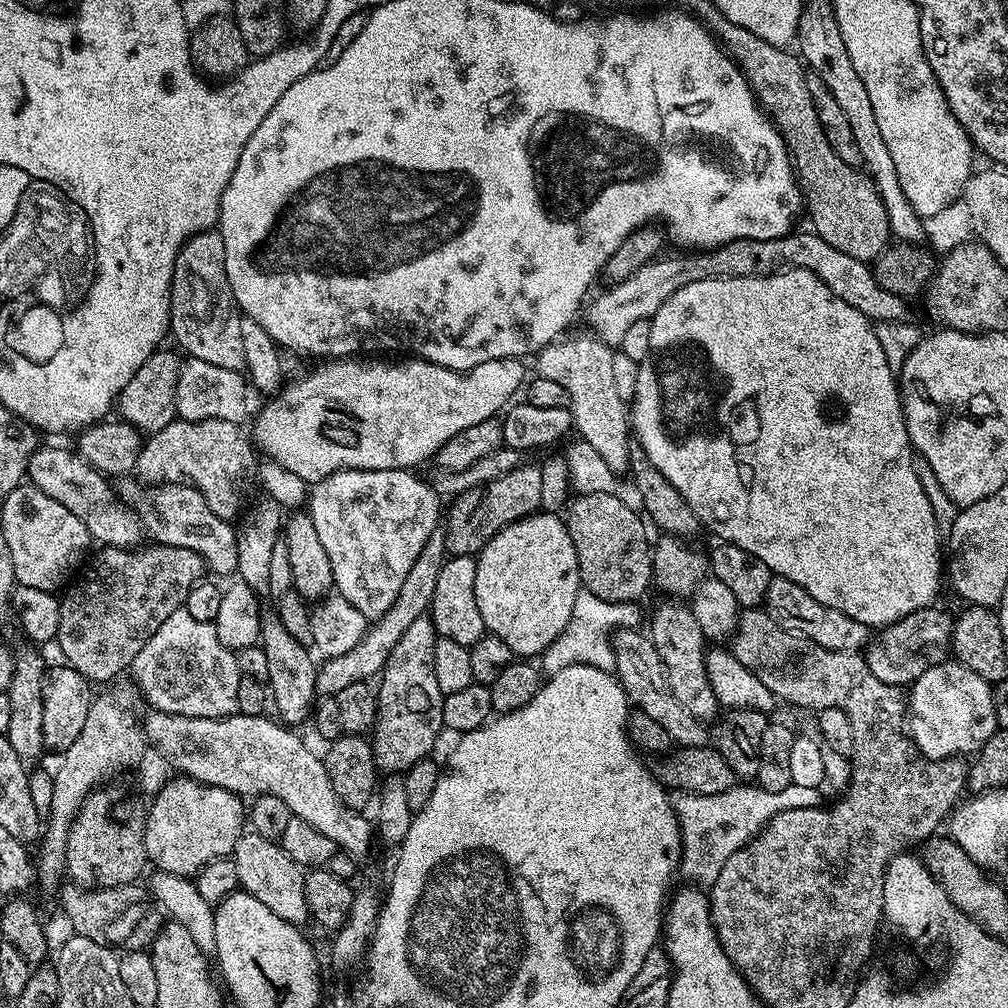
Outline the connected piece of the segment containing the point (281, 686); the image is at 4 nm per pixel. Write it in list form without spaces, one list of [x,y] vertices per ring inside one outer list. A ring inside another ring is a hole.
[[[275,618],[269,620],[269,624],[267,621],[266,626],[261,627],[259,637],[268,659],[266,684],[270,689],[271,699],[274,701],[274,708],[276,704],[277,714],[275,713],[275,715],[285,725],[297,726],[296,724],[302,723],[307,716],[309,719],[313,715],[314,701],[318,696],[316,691],[318,664],[317,661],[312,661],[313,653],[305,644],[290,638],[290,634],[286,634],[286,630],[281,626],[279,620]]]

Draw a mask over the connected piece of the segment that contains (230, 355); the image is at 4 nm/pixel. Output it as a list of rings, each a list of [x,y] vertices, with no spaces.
[[[209,230],[191,236],[174,262],[170,302],[171,339],[176,339],[193,360],[211,362],[213,366],[240,372],[245,367],[239,325],[241,317],[226,278],[224,247],[219,231]]]

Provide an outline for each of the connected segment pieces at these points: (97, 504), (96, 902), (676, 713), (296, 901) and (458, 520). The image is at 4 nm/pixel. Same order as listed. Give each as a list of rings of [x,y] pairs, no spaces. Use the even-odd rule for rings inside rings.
[[[37,447],[36,453],[28,458],[27,479],[43,494],[66,506],[86,526],[97,545],[135,549],[146,536],[140,517],[120,499],[117,489],[108,485],[109,477],[90,467],[79,452],[68,448]]]
[[[68,882],[59,889],[58,895],[75,935],[90,938],[90,942],[105,944],[109,950],[144,950],[160,933],[162,912],[155,903],[152,905],[144,901],[140,886],[133,882],[113,888],[82,888],[79,884]]]
[[[626,628],[615,637],[612,649],[616,659],[616,671],[614,673],[629,701],[639,711],[650,714],[666,734],[681,748],[702,748],[709,743],[710,728],[705,721],[694,718],[678,698],[670,690],[668,681],[668,669],[665,668],[662,658],[658,658],[658,650],[654,642],[643,631]],[[709,728],[709,732],[708,732]]]
[[[251,830],[245,831],[236,844],[234,859],[243,891],[258,898],[258,902],[263,902],[265,906],[270,906],[270,910],[274,910],[274,914],[278,914],[278,918],[286,922],[297,926],[309,923],[310,915],[304,889],[305,869],[296,864],[294,858],[290,858],[290,854],[286,854],[286,850],[277,841],[262,838]]]
[[[525,463],[510,470],[504,477],[495,478],[483,487],[468,489],[451,501],[452,513],[447,513],[446,548],[453,556],[476,556],[486,542],[498,530],[510,526],[515,520],[521,520],[541,511],[542,470],[540,464]]]

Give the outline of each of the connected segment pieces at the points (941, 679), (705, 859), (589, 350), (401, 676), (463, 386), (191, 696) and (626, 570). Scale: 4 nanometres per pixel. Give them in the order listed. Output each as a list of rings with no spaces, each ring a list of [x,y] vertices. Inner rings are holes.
[[[955,662],[926,670],[906,696],[906,732],[920,755],[928,760],[945,760],[979,752],[998,730],[992,689],[993,685],[974,674],[974,670]]]
[[[735,784],[722,794],[694,795],[681,793],[673,801],[673,808],[680,821],[681,867],[691,883],[710,888],[731,855],[748,844],[783,810],[819,809],[823,791],[820,788],[791,784],[785,790],[766,791],[757,784]]]
[[[585,333],[557,339],[541,348],[536,356],[536,372],[566,389],[573,427],[581,441],[591,444],[610,470],[624,474],[629,471],[632,431],[627,403],[619,397],[615,387],[615,353],[611,345],[603,343],[594,334]]]
[[[427,615],[414,618],[384,663],[384,671],[378,680],[376,727],[370,736],[372,750],[376,753],[376,767],[381,773],[403,774],[419,760],[431,757],[436,739],[445,731],[442,718],[445,697],[442,690],[438,690],[438,678],[434,675],[437,639],[436,627]]]
[[[514,356],[498,358],[494,362],[482,362],[482,366],[474,366],[470,372],[455,372],[446,366],[438,366],[434,362],[419,358],[384,359],[388,358],[332,358],[327,362],[317,363],[320,365],[313,372],[306,373],[307,371],[305,371],[299,378],[285,383],[280,388],[278,395],[269,399],[267,401],[269,404],[261,412],[259,409],[255,413],[254,423],[251,425],[253,428],[250,428],[255,447],[267,459],[286,466],[286,470],[290,470],[293,474],[298,474],[298,478],[302,478],[304,483],[309,486],[316,485],[317,482],[326,479],[330,474],[344,470],[362,470],[363,472],[366,470],[394,470],[395,468],[412,470],[417,467],[415,464],[424,464],[427,460],[429,463],[435,457],[439,448],[446,446],[450,438],[454,438],[460,431],[475,424],[486,422],[487,419],[492,417],[499,417],[517,399],[516,391],[519,390],[520,392],[526,384],[526,377],[524,378],[525,361]]]
[[[184,607],[170,614],[154,638],[138,650],[130,672],[143,699],[145,696],[155,711],[219,720],[236,712],[241,675],[234,652],[222,646],[214,624],[197,622]]]
[[[614,493],[577,495],[567,505],[567,512],[568,533],[578,554],[583,591],[598,594],[598,598],[606,602],[631,604],[639,601],[639,596],[653,587],[652,544],[641,513],[627,507]]]

